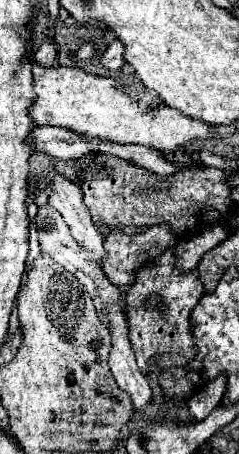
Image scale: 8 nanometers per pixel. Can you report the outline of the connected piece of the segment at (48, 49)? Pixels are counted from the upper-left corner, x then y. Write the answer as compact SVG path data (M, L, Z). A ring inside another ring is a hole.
M42 43L38 49L36 49L36 61L40 65L54 65L56 61L56 47L52 43Z

